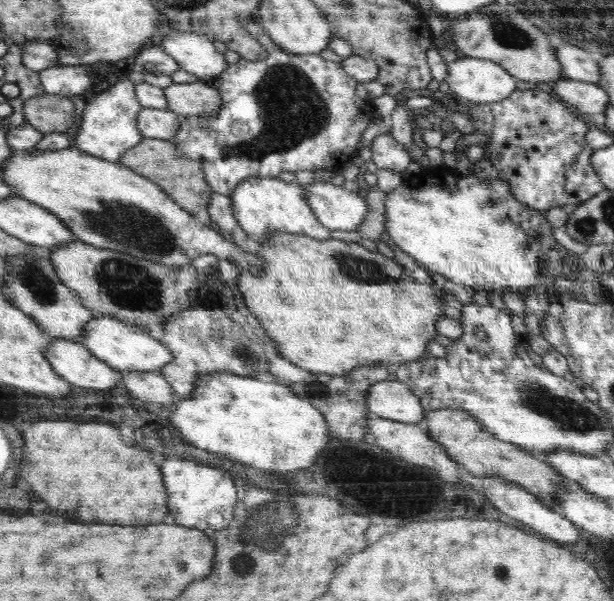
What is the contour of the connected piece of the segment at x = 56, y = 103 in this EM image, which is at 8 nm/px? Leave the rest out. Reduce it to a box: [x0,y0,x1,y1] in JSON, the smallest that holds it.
[23,95,77,133]

